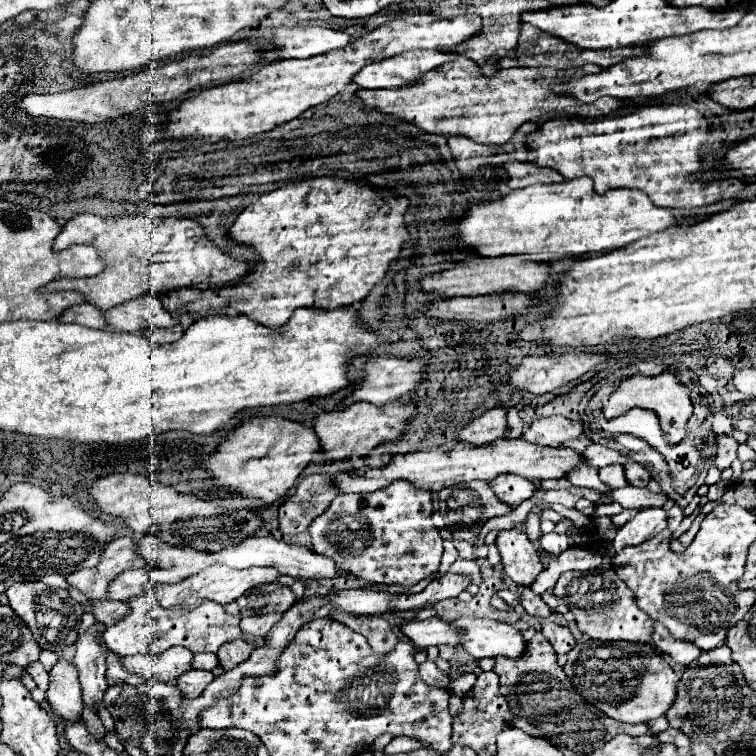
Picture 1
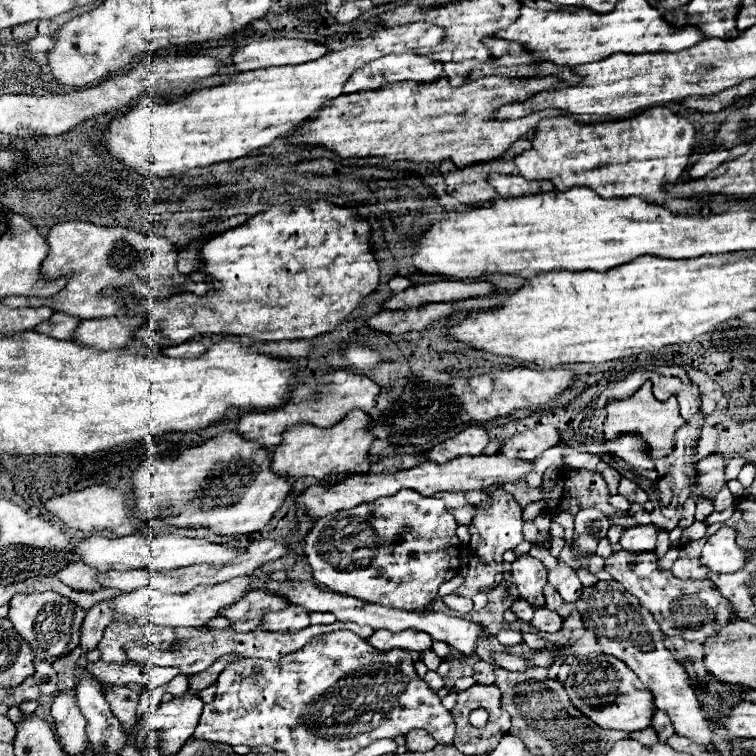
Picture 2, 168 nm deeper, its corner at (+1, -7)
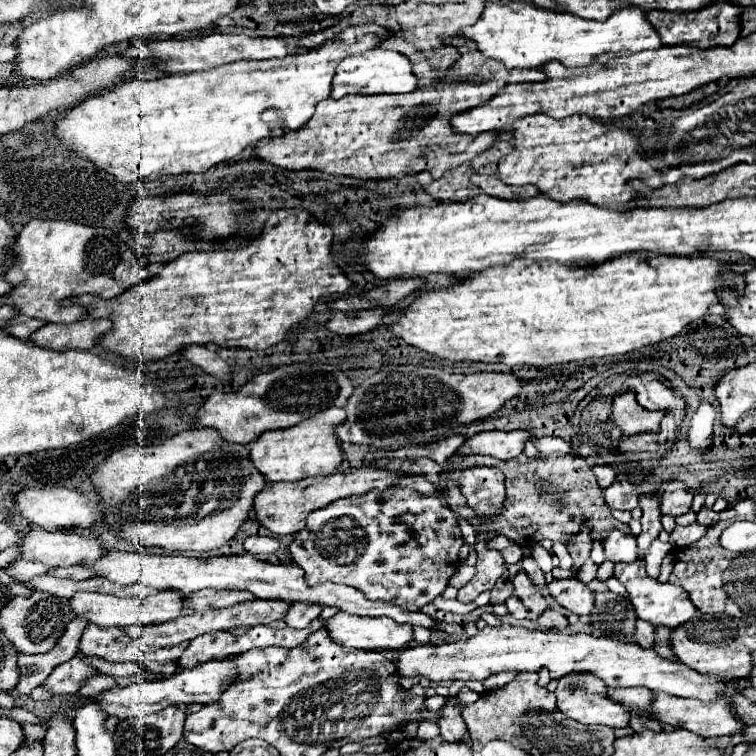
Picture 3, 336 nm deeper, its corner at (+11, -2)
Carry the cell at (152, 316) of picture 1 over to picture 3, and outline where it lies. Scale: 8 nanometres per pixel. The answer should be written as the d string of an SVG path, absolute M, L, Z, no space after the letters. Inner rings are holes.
M81 319L67 325L53 325L37 329L29 341L37 343L37 347L49 347L55 351L67 349L93 349L97 339L107 333L111 327L109 319Z

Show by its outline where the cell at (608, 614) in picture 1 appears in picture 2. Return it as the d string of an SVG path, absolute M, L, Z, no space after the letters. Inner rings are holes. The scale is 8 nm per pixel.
M599 638L599 648L603 654L611 654L611 656L617 656L621 658L637 676L639 680L643 682L645 688L649 688L655 696L655 706L659 710L665 710L675 726L675 734L679 736L685 736L689 738L691 742L699 742L701 746L705 746L709 752L715 752L715 746L711 744L711 728L709 724L705 722L703 714L701 714L701 708L699 708L699 702L697 702L697 696L695 696L695 690L693 686L689 684L689 674L687 670L673 658L673 654L665 648L665 644L661 642L657 648L649 650L649 652L643 652L639 646L635 646L633 642L629 640L617 640L617 638Z

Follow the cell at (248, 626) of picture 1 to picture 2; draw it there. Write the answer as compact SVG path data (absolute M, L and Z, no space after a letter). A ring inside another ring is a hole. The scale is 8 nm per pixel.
M291 604L281 612L265 614L259 624L259 628L269 632L297 632L307 626L309 626L309 612L305 608L295 608L295 604Z

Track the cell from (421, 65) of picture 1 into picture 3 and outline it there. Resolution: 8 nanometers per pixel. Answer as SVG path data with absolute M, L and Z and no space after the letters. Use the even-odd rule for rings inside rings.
M375 47L361 55L345 57L335 71L331 97L341 99L349 93L359 95L379 95L379 93L393 93L393 91L415 91L417 89L417 77L411 73L411 63L405 55L395 51L385 51L381 47Z

